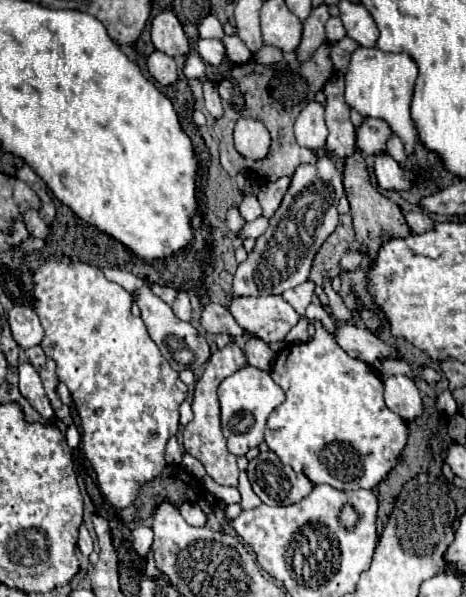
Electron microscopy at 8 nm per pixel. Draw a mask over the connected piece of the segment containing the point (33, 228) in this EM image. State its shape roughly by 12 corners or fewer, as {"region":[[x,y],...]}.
{"region":[[26,208],[22,222],[36,238],[48,234],[48,224],[34,208]]}

